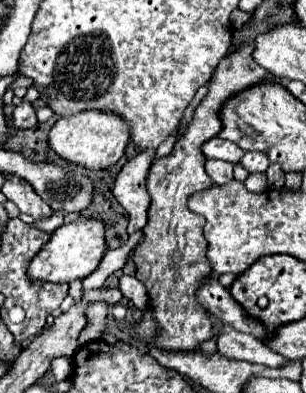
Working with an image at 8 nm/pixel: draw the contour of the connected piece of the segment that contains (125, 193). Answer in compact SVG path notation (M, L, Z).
M152 149L142 151L140 155L136 155L134 159L130 159L120 173L116 175L114 181L114 197L116 201L126 209L128 213L128 233L134 233L138 229L142 229L146 225L148 219L148 207L150 207L150 195L146 189L146 179L148 179L148 171L154 159Z

